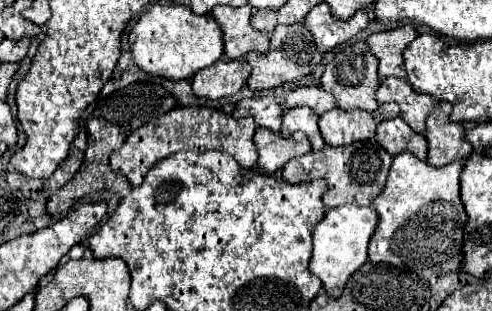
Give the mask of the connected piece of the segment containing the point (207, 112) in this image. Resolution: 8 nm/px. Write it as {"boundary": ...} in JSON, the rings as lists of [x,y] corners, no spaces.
{"boundary":[[[178,106],[178,108],[172,108],[170,112],[166,112],[164,116],[136,128],[126,138],[124,146],[110,156],[110,168],[114,174],[126,176],[132,186],[142,184],[142,180],[152,164],[156,164],[164,156],[170,156],[178,150],[202,150],[202,152],[204,150],[220,150],[220,152],[234,156],[234,160],[238,160],[238,164],[242,164],[242,168],[254,168],[256,160],[258,160],[258,152],[252,142],[254,130],[256,130],[256,124],[250,116],[234,120],[232,116],[228,116],[220,110],[208,108],[208,106],[184,106],[184,108]]]}

